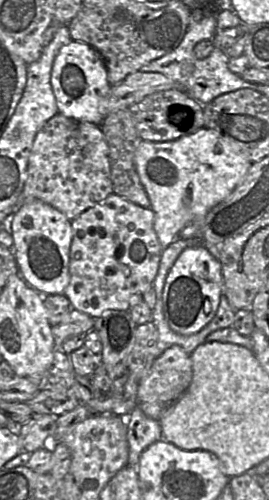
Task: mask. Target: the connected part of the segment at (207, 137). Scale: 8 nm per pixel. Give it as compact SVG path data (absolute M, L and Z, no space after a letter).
M203 127L174 141L142 141L135 152L135 166L154 212L154 230L162 252L192 222L201 222L208 212L225 200L247 174L252 163L216 130Z

